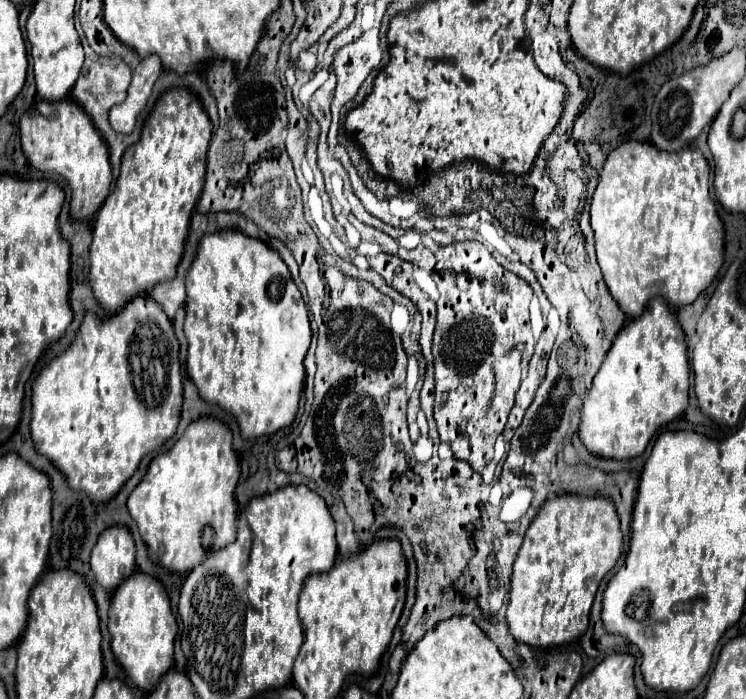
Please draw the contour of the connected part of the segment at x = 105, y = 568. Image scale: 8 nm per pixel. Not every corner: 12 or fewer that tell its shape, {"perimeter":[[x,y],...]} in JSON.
{"perimeter":[[122,525],[100,533],[94,579],[112,593],[134,573],[134,539]]}

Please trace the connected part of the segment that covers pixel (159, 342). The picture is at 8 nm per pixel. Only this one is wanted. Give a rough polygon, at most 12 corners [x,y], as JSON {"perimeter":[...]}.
{"perimeter":[[138,295],[32,385],[32,439],[104,505],[180,421],[178,339]]}

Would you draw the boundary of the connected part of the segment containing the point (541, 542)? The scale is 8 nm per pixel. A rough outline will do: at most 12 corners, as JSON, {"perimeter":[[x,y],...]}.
{"perimeter":[[550,497],[518,551],[506,621],[530,647],[588,629],[622,553],[604,497]]}

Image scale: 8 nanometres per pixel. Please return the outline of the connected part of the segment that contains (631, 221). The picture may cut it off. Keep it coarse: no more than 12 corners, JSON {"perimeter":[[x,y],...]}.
{"perimeter":[[616,147],[592,197],[626,317],[682,307],[724,261],[696,147]]}

